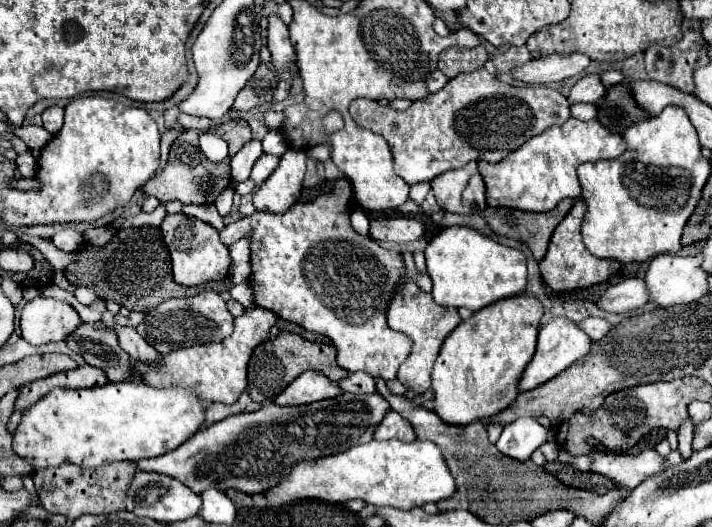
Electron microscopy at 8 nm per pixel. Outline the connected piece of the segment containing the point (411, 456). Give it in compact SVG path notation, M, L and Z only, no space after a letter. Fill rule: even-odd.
M389 439L389 441L369 441L365 445L355 445L343 453L323 457L319 461L299 463L291 469L289 477L283 477L275 489L267 491L267 499L271 507L283 505L295 499L323 499L329 503L341 503L347 499L363 499L365 503L371 503L371 505L379 505L379 507L389 505L395 509L409 511L415 507L423 507L425 503L439 503L443 499L449 499L451 495L455 495L455 489L457 487L449 473L447 461L435 443L431 441L401 443L397 439Z

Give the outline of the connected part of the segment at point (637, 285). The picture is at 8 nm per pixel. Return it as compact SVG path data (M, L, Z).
M623 279L617 285L609 285L597 299L597 307L609 313L627 313L643 307L649 301L643 279Z

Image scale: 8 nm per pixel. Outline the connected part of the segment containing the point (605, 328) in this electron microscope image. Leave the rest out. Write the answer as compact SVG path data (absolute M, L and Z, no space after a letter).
M587 317L585 321L579 323L579 327L589 335L591 341L601 341L609 331L611 331L611 323L607 323L605 319L599 317Z

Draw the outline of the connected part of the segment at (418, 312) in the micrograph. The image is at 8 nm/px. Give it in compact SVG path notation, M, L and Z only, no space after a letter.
M405 271L403 277L397 283L397 289L391 297L391 303L387 307L387 325L391 329L397 329L401 333L405 333L411 341L411 353L409 357L401 363L397 379L413 393L425 393L431 387L431 369L433 363L437 359L437 353L441 349L443 339L461 323L461 317L457 313L457 309L449 309L449 307L441 307L433 301L431 293L425 293L415 279Z

